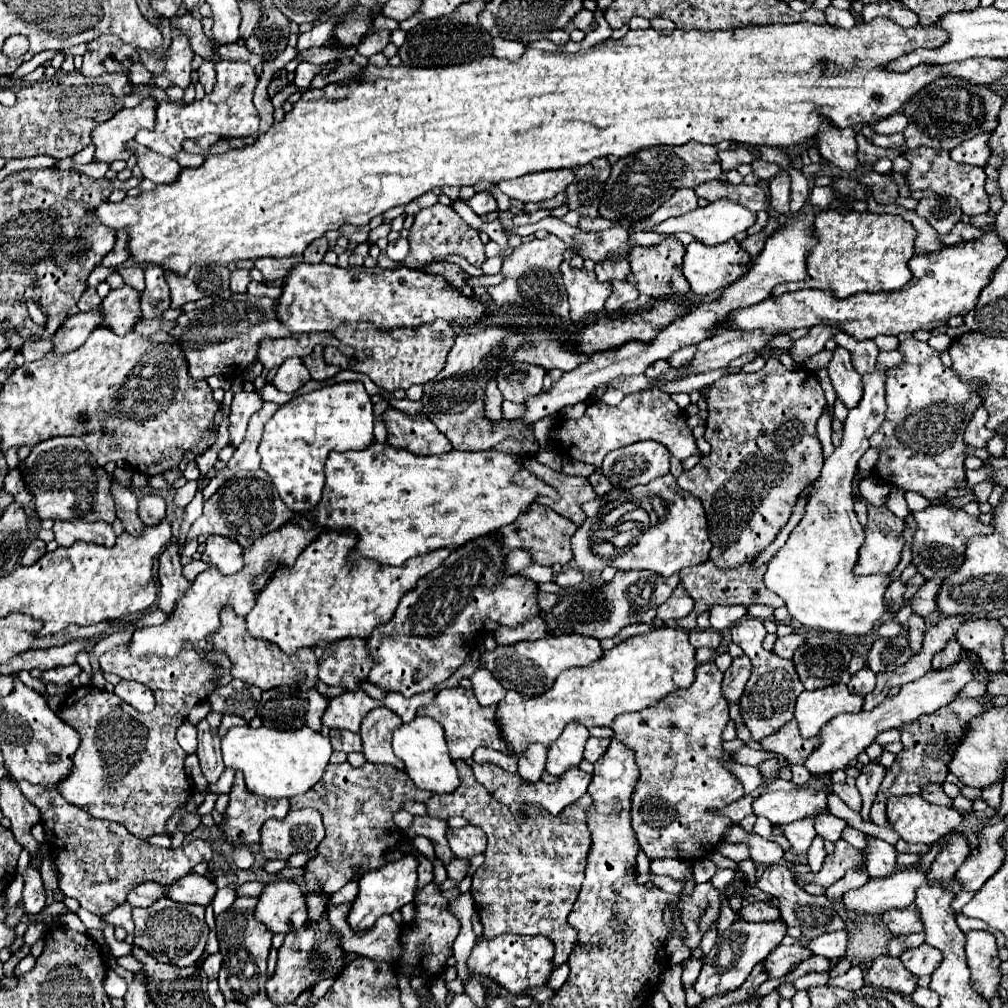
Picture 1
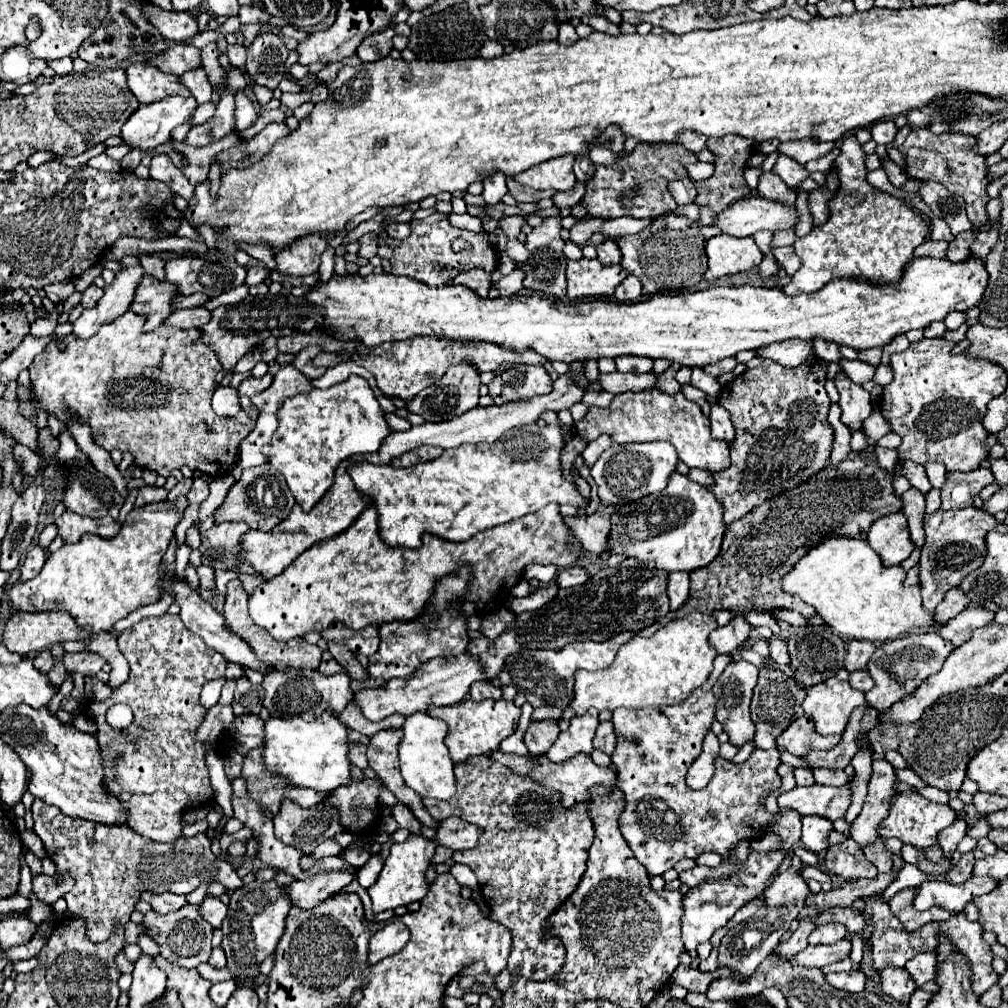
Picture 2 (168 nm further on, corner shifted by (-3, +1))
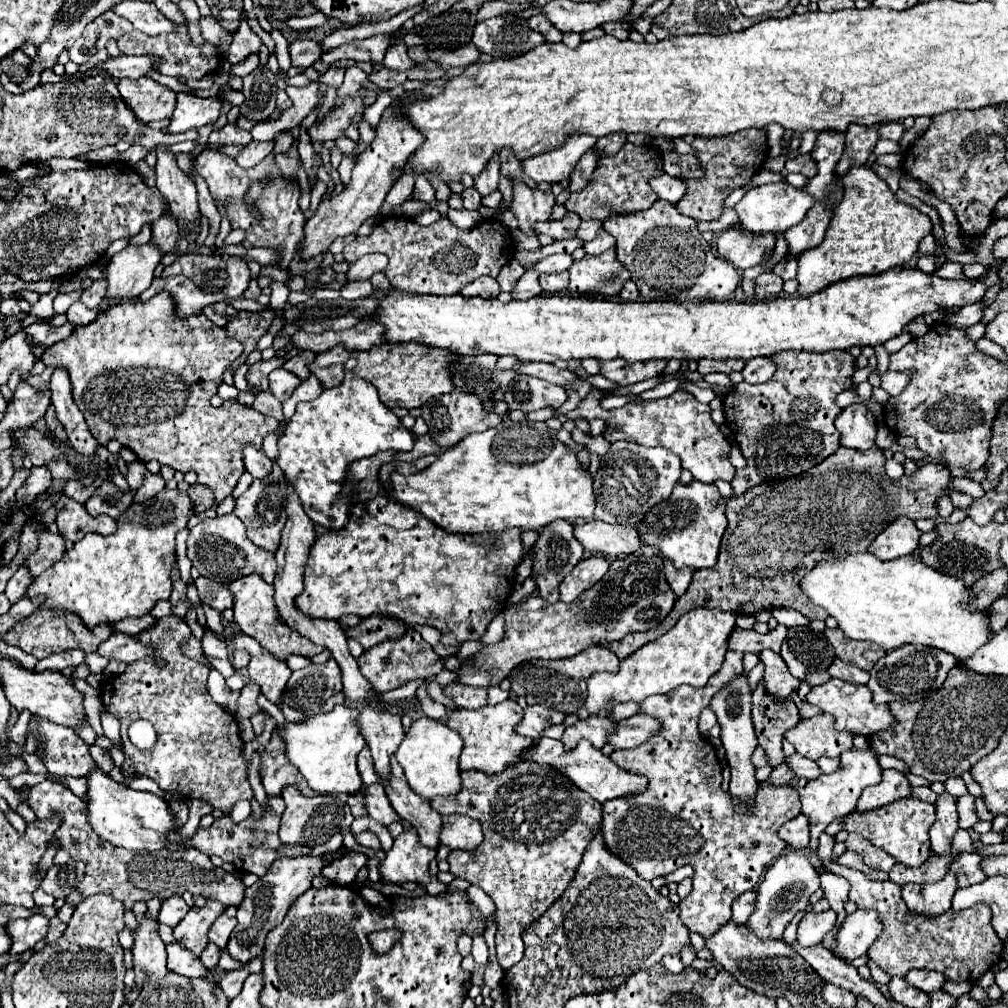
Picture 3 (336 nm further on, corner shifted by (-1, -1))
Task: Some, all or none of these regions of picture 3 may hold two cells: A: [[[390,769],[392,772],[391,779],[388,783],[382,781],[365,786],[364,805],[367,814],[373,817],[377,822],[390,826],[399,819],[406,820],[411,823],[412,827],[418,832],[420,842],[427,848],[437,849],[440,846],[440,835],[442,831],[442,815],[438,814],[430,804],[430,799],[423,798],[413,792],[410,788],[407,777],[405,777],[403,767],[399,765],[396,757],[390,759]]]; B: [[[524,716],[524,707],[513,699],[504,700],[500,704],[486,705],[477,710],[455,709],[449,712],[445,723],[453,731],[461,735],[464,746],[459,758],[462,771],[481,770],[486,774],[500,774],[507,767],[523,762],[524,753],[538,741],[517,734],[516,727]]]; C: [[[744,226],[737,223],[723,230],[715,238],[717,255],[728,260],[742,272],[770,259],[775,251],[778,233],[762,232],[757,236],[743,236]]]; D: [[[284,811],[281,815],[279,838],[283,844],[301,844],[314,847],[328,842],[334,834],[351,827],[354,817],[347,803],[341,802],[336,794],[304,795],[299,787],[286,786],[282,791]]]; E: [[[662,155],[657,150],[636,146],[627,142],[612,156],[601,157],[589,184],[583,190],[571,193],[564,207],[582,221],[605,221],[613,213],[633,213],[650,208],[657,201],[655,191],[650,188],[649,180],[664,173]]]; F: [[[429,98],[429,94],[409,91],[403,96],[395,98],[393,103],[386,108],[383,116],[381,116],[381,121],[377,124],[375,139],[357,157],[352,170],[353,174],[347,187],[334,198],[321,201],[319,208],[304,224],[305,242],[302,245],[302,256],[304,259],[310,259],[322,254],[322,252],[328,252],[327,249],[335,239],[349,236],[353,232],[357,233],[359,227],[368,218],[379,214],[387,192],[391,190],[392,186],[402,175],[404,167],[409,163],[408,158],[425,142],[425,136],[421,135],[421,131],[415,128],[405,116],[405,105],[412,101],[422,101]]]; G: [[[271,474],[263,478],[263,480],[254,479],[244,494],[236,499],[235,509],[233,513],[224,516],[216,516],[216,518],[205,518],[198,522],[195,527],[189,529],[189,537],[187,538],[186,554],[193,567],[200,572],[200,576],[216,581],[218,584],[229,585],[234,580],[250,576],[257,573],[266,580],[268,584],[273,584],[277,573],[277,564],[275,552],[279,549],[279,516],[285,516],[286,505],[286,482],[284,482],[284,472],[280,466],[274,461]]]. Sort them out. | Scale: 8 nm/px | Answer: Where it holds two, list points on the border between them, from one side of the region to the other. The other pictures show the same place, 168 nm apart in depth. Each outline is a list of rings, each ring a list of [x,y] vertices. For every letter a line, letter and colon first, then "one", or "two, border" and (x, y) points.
A: two, border (384, 783), (383, 789), (389, 803), (400, 818)
B: one
C: one
D: one
E: one
F: one
G: two, border (234, 513), (244, 525), (246, 535), (253, 542), (274, 552)

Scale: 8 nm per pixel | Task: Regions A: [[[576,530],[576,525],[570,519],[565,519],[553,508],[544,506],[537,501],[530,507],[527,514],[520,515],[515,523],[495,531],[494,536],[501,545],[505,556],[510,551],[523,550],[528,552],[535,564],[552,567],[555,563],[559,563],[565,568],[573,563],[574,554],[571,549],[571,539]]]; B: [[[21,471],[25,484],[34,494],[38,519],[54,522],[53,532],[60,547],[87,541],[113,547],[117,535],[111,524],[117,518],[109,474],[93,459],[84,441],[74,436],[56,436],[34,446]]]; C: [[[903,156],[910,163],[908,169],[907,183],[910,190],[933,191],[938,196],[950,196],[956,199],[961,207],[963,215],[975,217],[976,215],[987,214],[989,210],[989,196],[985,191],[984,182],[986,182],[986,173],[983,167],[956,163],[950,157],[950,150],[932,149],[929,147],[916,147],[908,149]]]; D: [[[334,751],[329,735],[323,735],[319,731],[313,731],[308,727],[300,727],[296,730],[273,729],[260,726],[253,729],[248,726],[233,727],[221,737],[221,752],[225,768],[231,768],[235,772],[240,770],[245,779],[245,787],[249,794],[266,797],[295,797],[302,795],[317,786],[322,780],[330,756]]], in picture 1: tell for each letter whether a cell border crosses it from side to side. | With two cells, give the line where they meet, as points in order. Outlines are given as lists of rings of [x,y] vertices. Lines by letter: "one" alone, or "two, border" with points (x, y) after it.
A: one
B: two, border (55, 522), (80, 518), (89, 521), (101, 520), (110, 524)
C: one
D: one

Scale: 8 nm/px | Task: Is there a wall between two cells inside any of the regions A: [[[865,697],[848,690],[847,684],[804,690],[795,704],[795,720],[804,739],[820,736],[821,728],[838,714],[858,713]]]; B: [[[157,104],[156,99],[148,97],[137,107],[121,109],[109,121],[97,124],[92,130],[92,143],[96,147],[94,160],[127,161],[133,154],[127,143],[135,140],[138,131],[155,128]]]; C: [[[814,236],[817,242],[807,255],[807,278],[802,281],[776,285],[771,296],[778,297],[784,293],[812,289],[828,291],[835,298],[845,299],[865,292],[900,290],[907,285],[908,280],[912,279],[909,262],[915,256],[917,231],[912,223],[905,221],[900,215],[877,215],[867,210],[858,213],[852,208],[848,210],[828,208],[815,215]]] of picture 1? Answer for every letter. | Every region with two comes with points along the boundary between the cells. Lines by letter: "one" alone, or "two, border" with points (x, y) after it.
A: one
B: one
C: one

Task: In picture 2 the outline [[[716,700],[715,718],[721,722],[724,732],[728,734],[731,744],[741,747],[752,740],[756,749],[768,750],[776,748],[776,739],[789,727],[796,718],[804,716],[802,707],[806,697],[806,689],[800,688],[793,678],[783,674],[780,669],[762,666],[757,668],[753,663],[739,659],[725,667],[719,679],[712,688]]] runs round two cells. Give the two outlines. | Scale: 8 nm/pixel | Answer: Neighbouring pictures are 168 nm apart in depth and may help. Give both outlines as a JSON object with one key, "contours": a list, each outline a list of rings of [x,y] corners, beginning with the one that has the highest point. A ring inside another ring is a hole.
{"contours":[[[[739,659],[739,662],[732,661],[725,667],[712,688],[716,700],[715,718],[721,722],[724,732],[728,734],[728,741],[737,747],[741,747],[745,742],[752,740],[756,732],[755,724],[751,720],[750,702],[758,675],[757,666]]],[[[762,666],[759,668],[759,675],[753,689],[750,702],[750,715],[756,732],[752,742],[756,749],[768,750],[776,748],[776,739],[789,727],[796,718],[804,716],[802,707],[806,697],[806,689],[800,688],[793,678],[783,674],[780,669]]]]}

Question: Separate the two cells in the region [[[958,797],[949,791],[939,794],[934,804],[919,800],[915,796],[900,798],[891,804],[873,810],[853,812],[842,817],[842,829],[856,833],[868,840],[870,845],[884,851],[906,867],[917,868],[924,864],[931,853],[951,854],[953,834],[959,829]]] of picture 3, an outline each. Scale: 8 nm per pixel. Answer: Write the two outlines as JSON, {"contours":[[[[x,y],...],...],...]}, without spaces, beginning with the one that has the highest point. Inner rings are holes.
{"contours":[[[[944,791],[937,796],[934,806],[936,818],[929,830],[931,853],[949,855],[953,834],[959,829],[958,797]]],[[[915,796],[900,798],[891,804],[873,810],[853,812],[842,817],[842,829],[856,833],[868,840],[870,845],[884,851],[906,867],[917,868],[924,864],[931,854],[929,830],[936,818],[934,804],[919,800]]]]}

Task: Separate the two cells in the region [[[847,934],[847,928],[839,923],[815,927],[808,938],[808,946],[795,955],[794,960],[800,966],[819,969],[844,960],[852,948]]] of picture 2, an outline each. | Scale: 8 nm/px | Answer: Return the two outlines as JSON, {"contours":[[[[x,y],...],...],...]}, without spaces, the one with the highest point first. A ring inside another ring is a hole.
{"contours":[[[[829,923],[826,926],[815,927],[808,938],[808,942],[812,945],[835,944],[848,939],[847,934],[848,930],[843,924]]],[[[848,939],[835,944],[808,944],[808,946],[795,955],[794,960],[800,966],[821,969],[833,962],[839,962],[847,958],[851,952],[851,948],[852,942]]]]}

